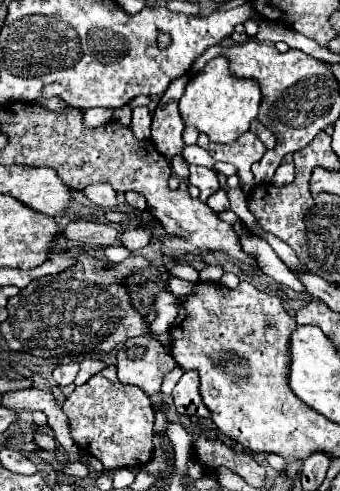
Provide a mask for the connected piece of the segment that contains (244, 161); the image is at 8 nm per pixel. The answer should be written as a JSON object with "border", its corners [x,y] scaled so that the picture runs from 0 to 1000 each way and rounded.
{"border":[[[594,271],[576,287],[576,295],[606,299],[606,308],[624,308],[624,320],[635,328],[665,328],[682,332],[700,344],[700,365],[706,365],[706,385],[735,397],[747,389],[747,356],[735,348],[741,332],[753,332],[782,299],[771,295],[771,287],[747,275],[747,271],[718,271],[700,287],[671,291],[671,295],[641,295],[641,291],[618,291],[612,279]]]}

